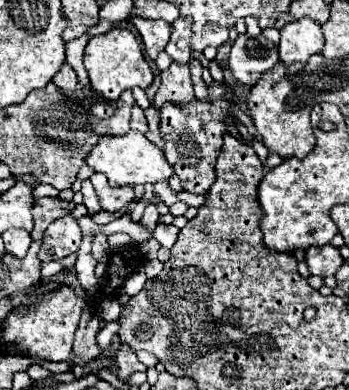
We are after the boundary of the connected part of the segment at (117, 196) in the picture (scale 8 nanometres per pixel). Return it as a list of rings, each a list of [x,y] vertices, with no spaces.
[[[94,174],[90,178],[96,194],[98,194],[98,200],[102,204],[102,210],[108,210],[108,212],[114,212],[114,210],[120,210],[124,206],[128,206],[132,200],[134,200],[134,188],[132,186],[120,186],[120,188],[112,188],[106,180],[104,174]]]

